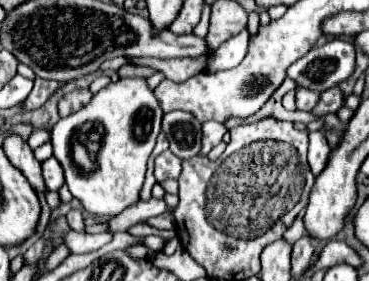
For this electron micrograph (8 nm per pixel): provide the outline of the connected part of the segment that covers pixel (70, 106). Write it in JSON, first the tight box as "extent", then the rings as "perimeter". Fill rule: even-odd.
{"extent":[59,90,91,116],"perimeter":[[[75,90],[67,96],[63,96],[59,100],[59,114],[61,116],[69,116],[69,114],[75,114],[77,110],[81,110],[85,104],[89,104],[91,100],[91,92],[89,90]]]}

